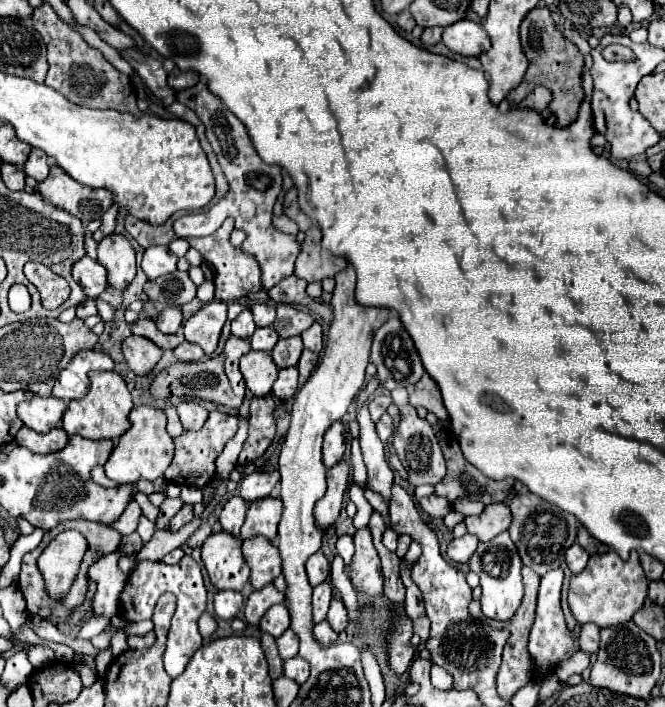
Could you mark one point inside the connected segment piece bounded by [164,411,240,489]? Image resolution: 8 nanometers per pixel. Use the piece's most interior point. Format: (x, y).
(193, 465)

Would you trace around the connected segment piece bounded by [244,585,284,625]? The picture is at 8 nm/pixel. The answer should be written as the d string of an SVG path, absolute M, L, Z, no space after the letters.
M266 585L262 591L254 591L248 601L246 601L246 609L244 615L248 619L250 625L258 625L262 615L276 603L284 603L284 593L276 591L274 585Z

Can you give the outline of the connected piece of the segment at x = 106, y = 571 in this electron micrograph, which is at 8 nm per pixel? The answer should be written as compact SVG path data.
M110 553L98 563L92 563L88 569L88 578L98 583L98 589L92 597L92 617L106 615L108 619L118 613L118 597L124 589L126 575L116 567L118 553Z

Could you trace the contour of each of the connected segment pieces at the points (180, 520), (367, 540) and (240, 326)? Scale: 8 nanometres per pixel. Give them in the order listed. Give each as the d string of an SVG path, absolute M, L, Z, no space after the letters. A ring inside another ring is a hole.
M182 505L182 509L174 515L174 519L170 521L170 531L178 531L184 523L192 521L194 513L192 513L192 505Z
M368 527L354 533L354 545L356 553L350 563L350 579L354 589L362 595L382 595L384 575Z
M244 309L234 321L232 321L232 335L240 337L240 339L250 339L250 335L254 333L256 325L252 321L252 313L250 309Z

